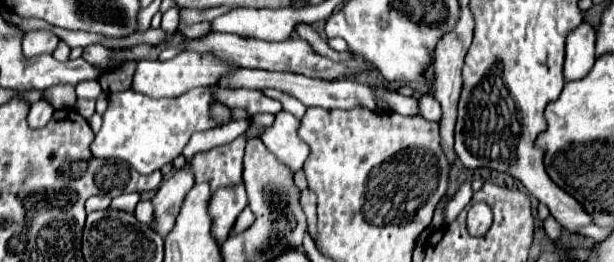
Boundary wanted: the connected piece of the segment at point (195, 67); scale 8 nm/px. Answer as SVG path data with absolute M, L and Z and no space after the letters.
M181 52L177 54L173 60L167 62L159 62L159 60L141 60L137 64L137 70L133 74L133 82L131 82L131 90L141 92L149 98L173 98L183 94L185 90L197 88L197 86L213 86L217 84L217 78L225 72L229 72L235 64L227 64L221 62L213 56L199 56L195 52Z

